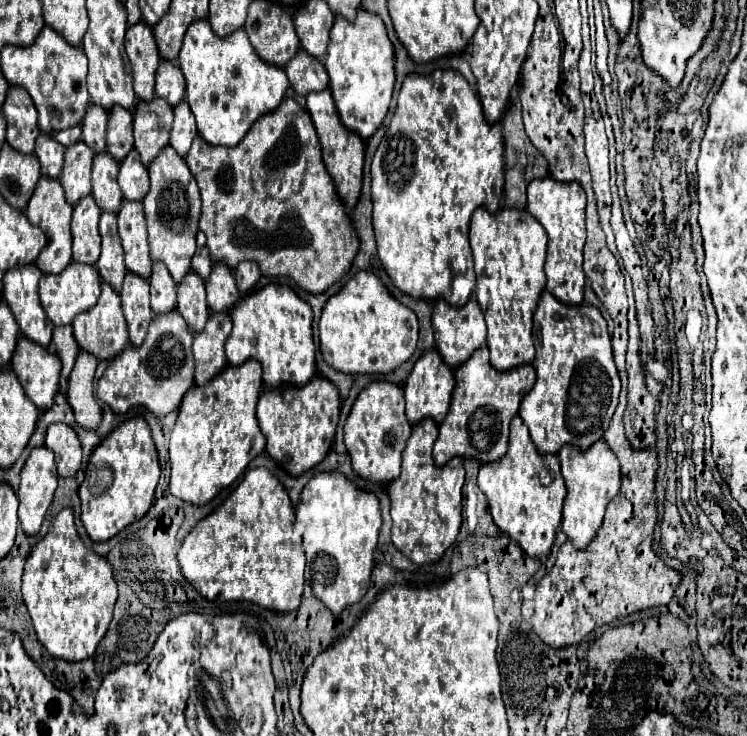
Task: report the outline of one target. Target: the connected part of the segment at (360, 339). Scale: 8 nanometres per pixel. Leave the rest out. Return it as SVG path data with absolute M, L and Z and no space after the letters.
M358 272L334 294L320 318L320 350L324 360L344 374L388 374L406 362L418 342L416 314L400 304L372 272Z

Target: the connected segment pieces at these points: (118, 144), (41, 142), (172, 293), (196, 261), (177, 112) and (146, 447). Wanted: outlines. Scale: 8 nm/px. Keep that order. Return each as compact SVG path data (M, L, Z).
M112 108L108 118L108 152L122 162L124 156L132 150L134 138L132 138L132 112L126 108Z
M40 134L36 140L34 154L40 160L42 174L48 178L58 178L64 164L64 146L52 134Z
M154 262L150 276L150 306L154 314L166 314L176 308L176 282L168 276L168 268L164 264Z
M198 248L198 250L196 250L196 254L194 254L194 258L192 258L192 270L194 270L200 278L208 280L210 272L212 272L212 260L210 260L210 254L208 254L208 248Z
M182 100L178 106L174 106L174 124L170 132L170 146L184 158L192 146L192 140L196 136L196 122L194 114L186 100Z
M142 416L122 422L112 430L90 458L86 478L78 488L82 500L82 524L94 542L106 542L128 524L144 518L154 502L154 490L160 478L158 454L150 428Z

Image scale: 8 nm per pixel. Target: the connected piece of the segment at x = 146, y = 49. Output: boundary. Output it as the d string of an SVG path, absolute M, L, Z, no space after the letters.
M138 22L126 30L126 54L132 64L134 92L140 102L148 102L154 96L154 74L160 64L158 46L148 24Z

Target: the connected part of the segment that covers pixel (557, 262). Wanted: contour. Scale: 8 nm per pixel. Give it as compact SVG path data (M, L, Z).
M538 178L528 184L528 212L544 226L548 234L546 252L546 290L552 292L560 302L576 306L582 304L586 276L582 270L582 250L586 242L584 226L586 194L578 182L558 182L554 178Z

